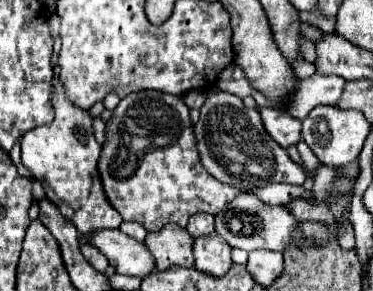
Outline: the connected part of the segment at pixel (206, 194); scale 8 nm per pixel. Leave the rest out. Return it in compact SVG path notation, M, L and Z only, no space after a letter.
M157 90L131 92L121 98L109 120L99 174L109 202L117 208L123 220L139 222L149 232L169 222L185 228L191 216L201 212L217 214L239 194L253 194L265 204L287 204L293 198L311 198L303 186L267 184L265 188L253 188L253 192L241 192L241 188L213 180L201 164L187 104L181 96Z

